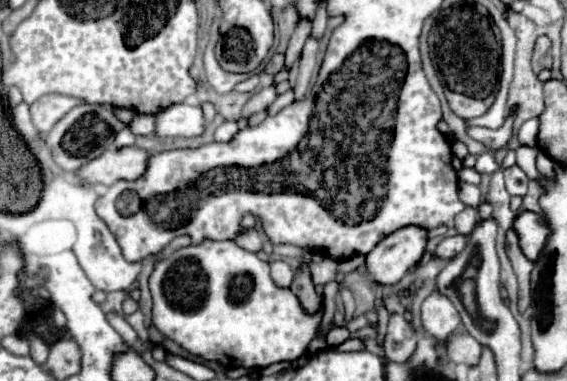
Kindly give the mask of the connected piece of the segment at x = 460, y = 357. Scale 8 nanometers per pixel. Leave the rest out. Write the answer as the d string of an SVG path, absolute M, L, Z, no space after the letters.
M455 333L449 343L447 343L447 355L453 363L463 363L463 365L477 365L477 361L481 359L481 343L475 341L471 335L463 335L463 333Z

